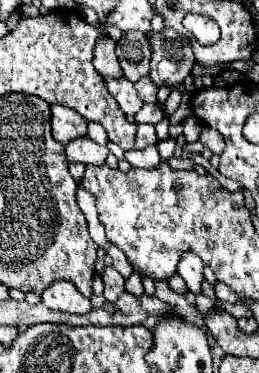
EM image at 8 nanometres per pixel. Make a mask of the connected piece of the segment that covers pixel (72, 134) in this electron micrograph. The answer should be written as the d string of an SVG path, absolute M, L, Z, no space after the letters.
M53 104L51 106L51 132L53 132L53 138L57 142L67 144L73 138L85 136L87 120L81 114L77 114L75 110L71 110L71 108Z

